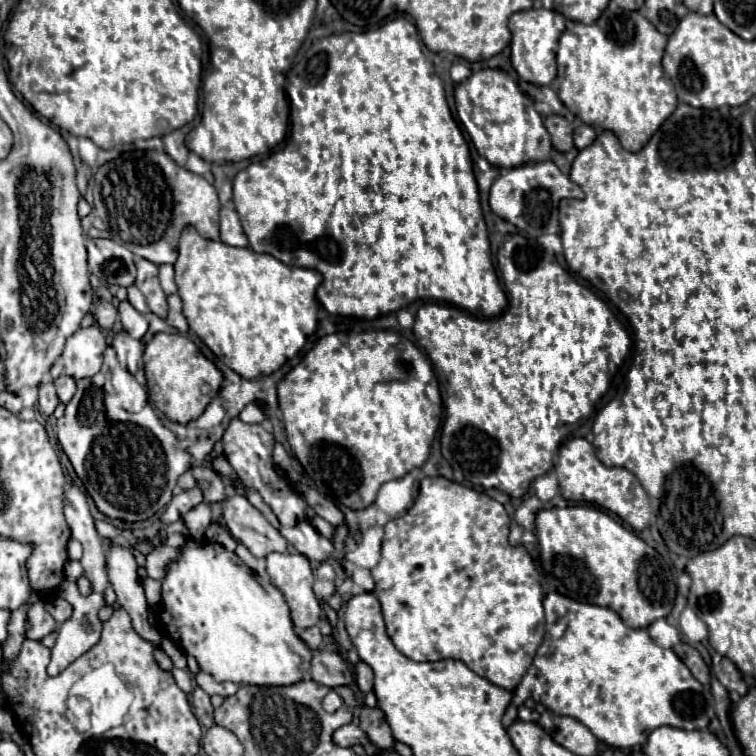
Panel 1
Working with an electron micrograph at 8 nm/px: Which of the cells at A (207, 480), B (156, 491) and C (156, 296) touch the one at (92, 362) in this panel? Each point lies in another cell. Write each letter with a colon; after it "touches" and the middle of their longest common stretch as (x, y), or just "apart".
A: apart
B: touches (99, 369)
C: apart

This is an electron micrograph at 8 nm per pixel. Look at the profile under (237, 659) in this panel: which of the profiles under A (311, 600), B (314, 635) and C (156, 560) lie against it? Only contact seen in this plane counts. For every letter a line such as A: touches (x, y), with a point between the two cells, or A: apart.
A: touches (286, 603)
B: touches (305, 642)
C: touches (171, 563)

